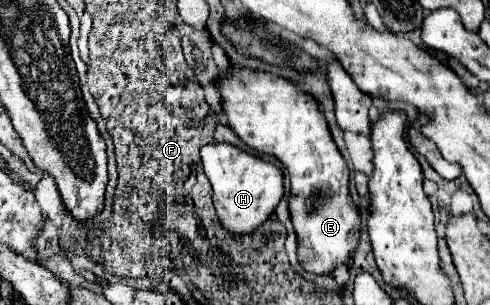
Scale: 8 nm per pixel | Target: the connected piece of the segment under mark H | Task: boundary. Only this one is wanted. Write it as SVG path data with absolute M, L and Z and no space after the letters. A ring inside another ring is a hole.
M207 144L201 148L205 176L213 186L213 202L219 222L233 234L251 234L277 208L283 198L283 172L257 156L251 156L231 144Z

